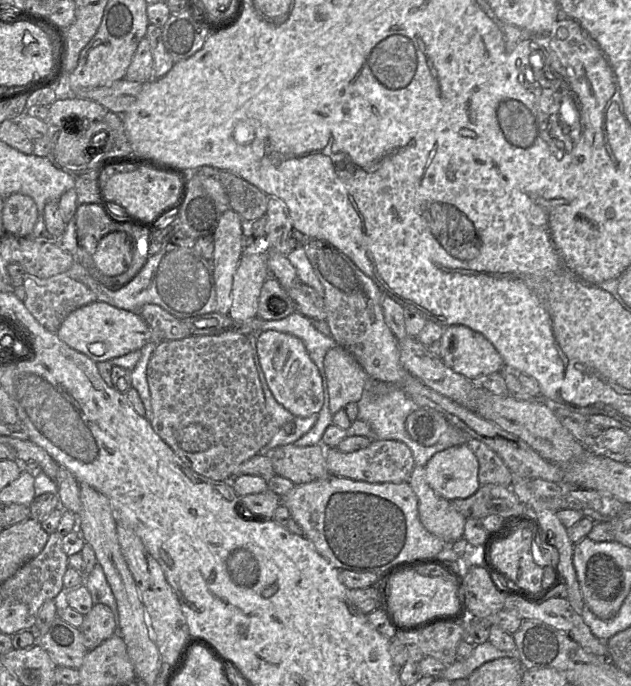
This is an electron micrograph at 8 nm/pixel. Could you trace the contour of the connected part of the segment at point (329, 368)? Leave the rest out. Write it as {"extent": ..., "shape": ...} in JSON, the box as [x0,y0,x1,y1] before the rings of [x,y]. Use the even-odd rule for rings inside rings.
{"extent":[324,347,368,415],"shape":[[[343,347],[331,348],[324,358],[329,409],[334,415],[363,396],[368,375],[355,357]]]}

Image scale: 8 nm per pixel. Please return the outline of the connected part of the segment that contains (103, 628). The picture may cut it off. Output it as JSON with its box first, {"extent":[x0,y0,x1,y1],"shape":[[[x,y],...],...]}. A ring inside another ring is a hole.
{"extent":[79,604,118,651],"shape":[[[96,604],[88,614],[84,615],[79,630],[84,637],[86,648],[91,651],[112,635],[118,633],[118,621],[108,606]]]}

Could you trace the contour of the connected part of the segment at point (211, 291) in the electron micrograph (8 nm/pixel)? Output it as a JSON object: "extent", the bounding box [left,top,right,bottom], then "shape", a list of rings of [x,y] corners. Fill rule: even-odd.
{"extent":[74,245,216,319],"shape":[[[166,245],[158,253],[150,255],[139,273],[121,288],[110,288],[94,279],[88,272],[74,280],[86,285],[96,295],[97,301],[132,312],[140,313],[145,304],[158,305],[178,319],[216,312],[215,263],[213,270],[212,260],[204,258],[194,247]]]}

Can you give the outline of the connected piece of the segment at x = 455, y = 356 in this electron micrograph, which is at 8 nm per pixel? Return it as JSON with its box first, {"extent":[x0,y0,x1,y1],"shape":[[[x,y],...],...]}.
{"extent":[440,325,505,382],"shape":[[[465,325],[445,327],[440,358],[447,367],[473,382],[505,368],[504,360],[493,344]]]}

